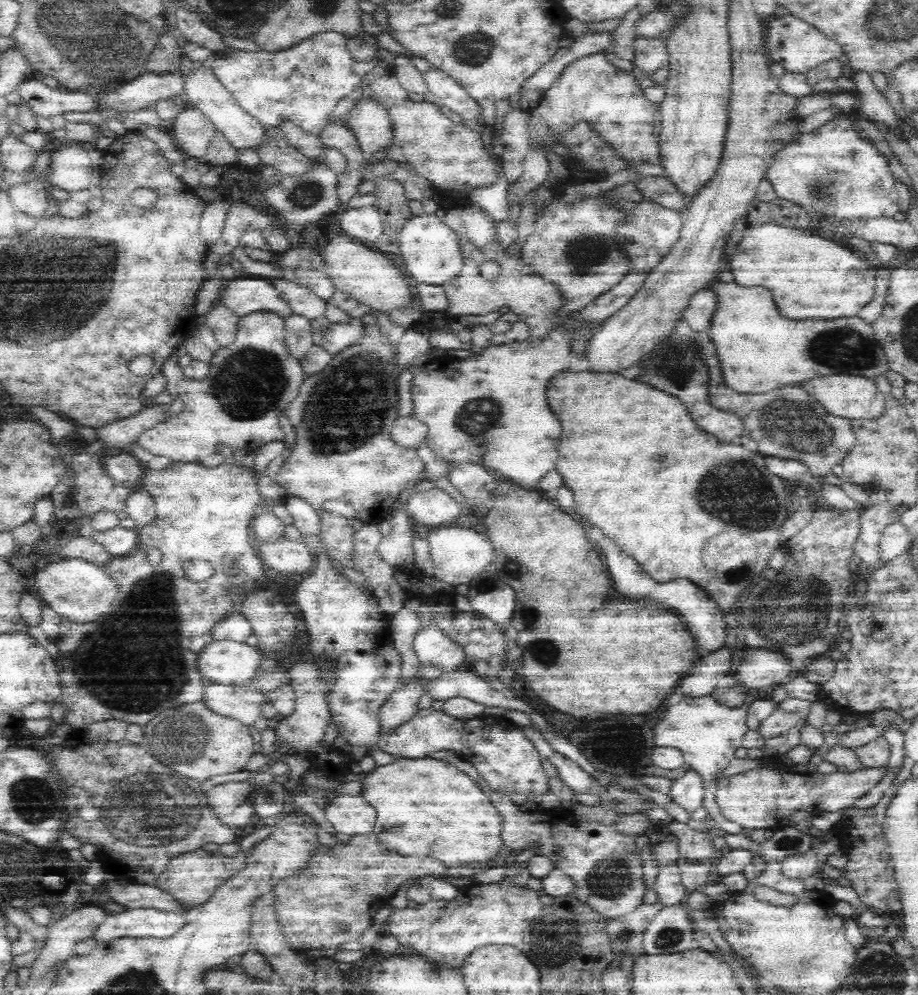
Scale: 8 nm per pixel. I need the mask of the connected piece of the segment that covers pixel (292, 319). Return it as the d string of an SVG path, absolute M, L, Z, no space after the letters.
M291 314L285 318L286 326L286 348L289 354L302 362L309 354L310 348L314 345L312 334L310 334L310 320L298 314Z

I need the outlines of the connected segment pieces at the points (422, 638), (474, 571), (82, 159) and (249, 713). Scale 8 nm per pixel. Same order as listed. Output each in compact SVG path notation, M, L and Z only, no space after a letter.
M436 619L422 625L413 639L413 649L420 664L426 664L442 673L463 668L466 660L464 646L450 638Z
M440 527L429 532L427 536L429 542L429 554L434 563L434 576L432 582L436 585L444 585L452 589L458 584L468 584L477 578L480 572L492 564L494 550L486 536L478 534L475 529L464 527Z
M64 146L64 150L55 150L50 160L52 174L49 181L51 186L61 188L66 192L86 190L92 174L97 170L92 166L88 151L80 146Z
M206 683L202 701L216 714L234 718L246 726L253 725L261 717L263 698L258 690L248 685Z

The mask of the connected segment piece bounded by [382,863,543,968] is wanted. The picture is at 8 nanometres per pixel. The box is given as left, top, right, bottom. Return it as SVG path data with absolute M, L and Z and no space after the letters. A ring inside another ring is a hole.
M513 863L508 866L503 880L490 884L470 884L458 889L456 898L450 901L434 900L420 905L418 908L393 909L389 920L382 931L385 936L394 936L400 948L414 950L414 953L426 955L430 960L444 960L450 966L462 966L464 958L476 950L478 946L500 945L520 948L523 944L524 930L531 919L537 916L543 907L539 900L540 893L525 886L515 886L508 878L526 870L525 864Z

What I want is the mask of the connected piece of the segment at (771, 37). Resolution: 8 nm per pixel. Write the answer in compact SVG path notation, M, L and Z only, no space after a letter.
M790 14L776 17L770 22L766 35L766 50L771 63L780 63L785 71L806 73L818 68L823 62L838 58L843 50L834 40L826 38L823 32L806 24Z

